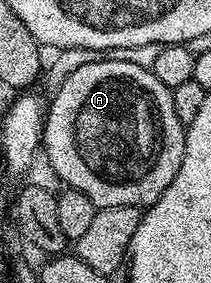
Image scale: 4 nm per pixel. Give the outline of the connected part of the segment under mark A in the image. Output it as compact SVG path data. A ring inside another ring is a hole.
M102 57L90 65L82 65L82 69L74 69L74 73L70 73L70 77L66 77L66 81L62 81L62 85L55 88L53 95L56 96L53 97L52 103L50 99L47 104L44 117L42 151L50 161L50 165L58 173L60 182L65 188L73 187L82 193L86 193L86 197L90 197L90 201L94 201L97 209L102 207L138 207L147 209L151 207L154 201L158 201L158 197L162 197L162 193L168 188L170 181L174 181L174 177L178 173L178 165L182 165L186 127L185 124L180 122L178 113L174 113L171 90L166 85L162 85L162 81L158 81L158 77L154 77L151 69L139 67L130 61L114 61L113 59Z

